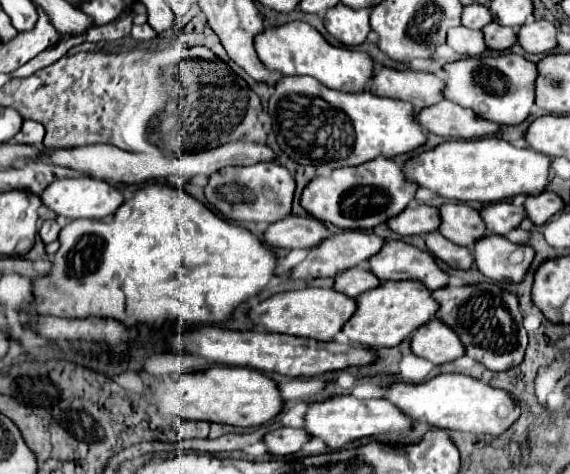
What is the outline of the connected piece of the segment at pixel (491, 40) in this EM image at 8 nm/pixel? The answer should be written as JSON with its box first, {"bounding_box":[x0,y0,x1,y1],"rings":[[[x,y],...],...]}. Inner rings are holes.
{"bounding_box":[482,21,516,51],"rings":[[[494,21],[490,25],[486,25],[486,29],[482,29],[482,33],[484,33],[486,47],[494,49],[494,51],[504,51],[504,49],[508,49],[516,43],[514,29],[512,27],[502,27]]]}

